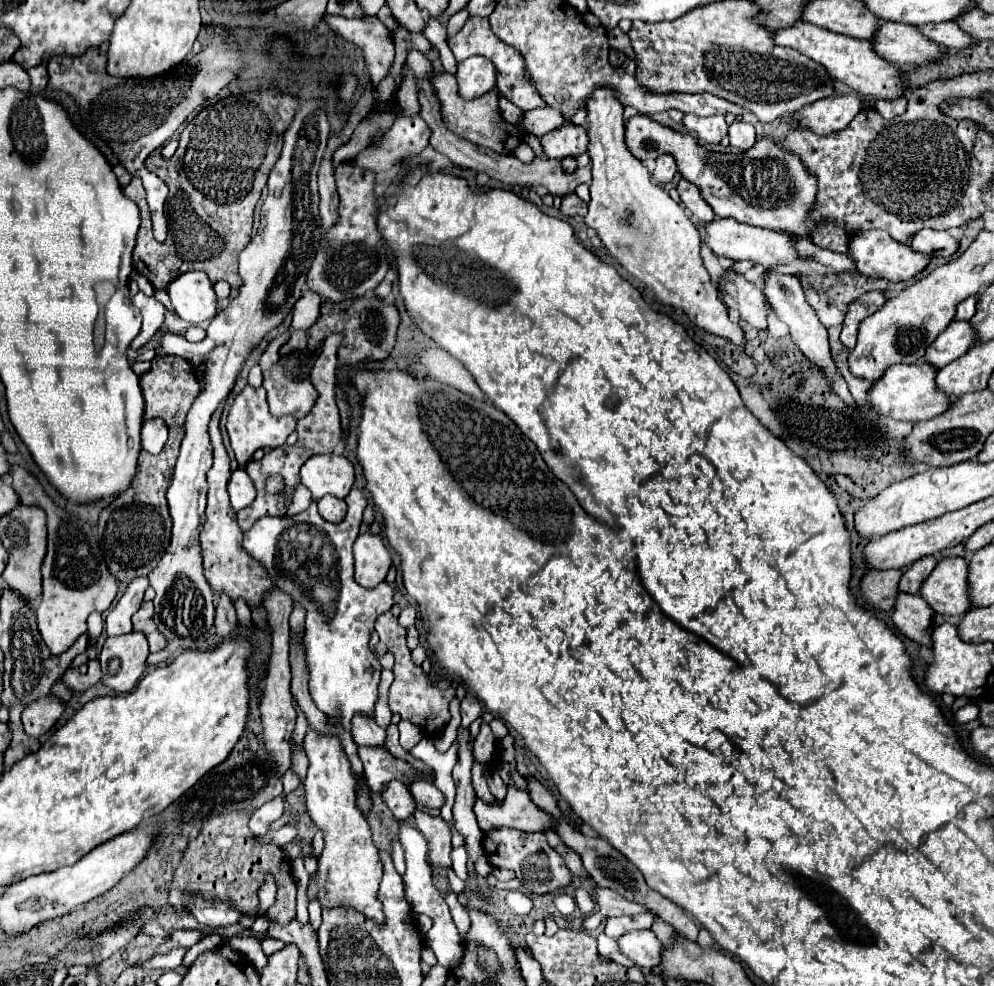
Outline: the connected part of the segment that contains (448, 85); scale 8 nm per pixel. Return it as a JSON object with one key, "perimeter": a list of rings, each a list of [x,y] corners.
{"perimeter":[[[434,73],[434,89],[436,95],[442,103],[442,119],[446,123],[446,127],[456,133],[462,139],[468,139],[470,143],[482,145],[482,147],[490,147],[492,151],[500,153],[500,155],[514,155],[514,149],[520,145],[520,135],[518,131],[514,131],[514,127],[510,127],[510,123],[506,123],[502,119],[500,107],[498,107],[498,91],[492,89],[486,95],[474,99],[474,101],[466,101],[458,95],[458,85],[456,85],[456,77],[452,77],[450,73]]]}

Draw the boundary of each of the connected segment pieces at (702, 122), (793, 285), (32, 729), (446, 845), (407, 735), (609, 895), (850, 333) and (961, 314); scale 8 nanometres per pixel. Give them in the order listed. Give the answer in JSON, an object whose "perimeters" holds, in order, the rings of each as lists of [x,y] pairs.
{"perimeters":[[[[684,115],[682,119],[684,127],[700,137],[702,141],[716,145],[720,139],[728,133],[728,125],[724,121],[724,115],[712,115],[712,117],[698,117],[698,115]]],[[[774,269],[768,271],[766,279],[764,279],[764,295],[772,307],[772,311],[790,327],[790,335],[794,339],[794,343],[800,347],[800,351],[812,361],[816,363],[822,371],[826,371],[826,377],[830,379],[830,385],[834,387],[834,391],[850,405],[854,407],[854,399],[846,387],[846,381],[842,377],[842,373],[838,371],[838,367],[834,365],[832,361],[832,355],[830,355],[830,345],[828,345],[828,333],[824,329],[824,325],[818,321],[814,309],[808,305],[806,301],[806,295],[804,295],[804,289],[800,285],[800,279],[796,275],[784,275],[784,273],[776,273]]],[[[42,697],[38,699],[38,703],[30,703],[30,707],[26,707],[26,711],[22,713],[24,731],[30,737],[42,737],[58,723],[62,713],[64,713],[64,705],[58,703],[58,699]]],[[[416,811],[414,813],[416,819],[416,827],[426,835],[428,841],[428,863],[434,867],[452,867],[452,859],[450,859],[450,827],[442,817],[430,817],[424,811]]],[[[401,720],[398,723],[398,730],[399,743],[407,751],[412,749],[425,736],[420,727],[406,720]]],[[[594,887],[594,899],[598,903],[598,911],[594,915],[594,919],[586,919],[584,921],[584,929],[592,931],[596,929],[604,919],[608,917],[620,917],[620,915],[636,915],[636,913],[646,913],[648,909],[644,905],[632,903],[628,899],[624,899],[622,895],[618,895],[616,891],[604,889],[604,887]]],[[[870,291],[866,295],[862,295],[860,299],[856,299],[854,303],[850,303],[846,319],[844,319],[842,335],[840,335],[840,341],[846,349],[854,349],[860,321],[864,321],[874,311],[878,311],[884,305],[884,301],[886,301],[886,297],[884,297],[882,291]]],[[[974,295],[970,299],[966,299],[966,301],[962,301],[958,305],[958,311],[956,311],[956,317],[954,319],[958,319],[958,321],[972,319],[974,313],[976,313],[976,301],[978,301],[978,297],[974,297]]]]}

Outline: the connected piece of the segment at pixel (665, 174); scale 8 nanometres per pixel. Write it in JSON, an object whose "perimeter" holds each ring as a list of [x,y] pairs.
{"perimeter":[[[662,155],[656,159],[656,169],[652,171],[652,179],[660,185],[672,181],[672,177],[676,175],[676,163],[670,155]]]}

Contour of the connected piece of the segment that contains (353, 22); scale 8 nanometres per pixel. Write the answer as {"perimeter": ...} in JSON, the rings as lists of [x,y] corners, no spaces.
{"perimeter":[[[326,13],[324,19],[334,33],[364,51],[364,61],[370,69],[372,85],[378,87],[380,81],[388,75],[394,61],[394,41],[390,31],[380,23],[376,15],[348,19],[342,15]]]}

